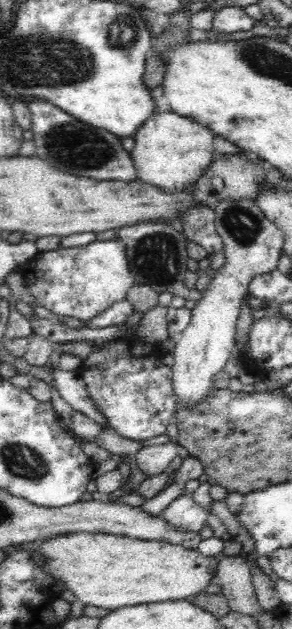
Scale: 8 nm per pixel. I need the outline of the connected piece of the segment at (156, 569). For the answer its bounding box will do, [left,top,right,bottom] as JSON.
[34,533,242,609]

